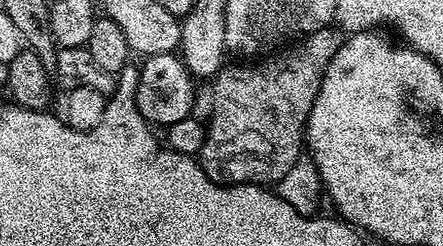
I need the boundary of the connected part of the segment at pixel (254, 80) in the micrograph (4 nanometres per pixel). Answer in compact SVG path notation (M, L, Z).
M329 25L326 27L319 27L317 31L311 31L308 35L303 36L299 40L297 47L292 47L289 51L284 51L281 55L276 55L273 59L268 59L265 63L256 63L253 67L231 67L225 66L220 74L215 76L214 82L211 84L212 95L212 120L207 120L206 134L204 136L204 144L198 156L200 168L206 173L206 177L210 177L210 181L215 183L223 183L231 185L234 183L254 183L257 185L275 185L280 179L286 176L292 166L302 158L302 148L306 143L306 128L308 125L308 118L312 112L314 101L320 92L322 85L322 77L326 73L326 69L330 65L330 61L334 61L334 53L338 53L338 49L343 45L345 36L341 34L335 26Z

